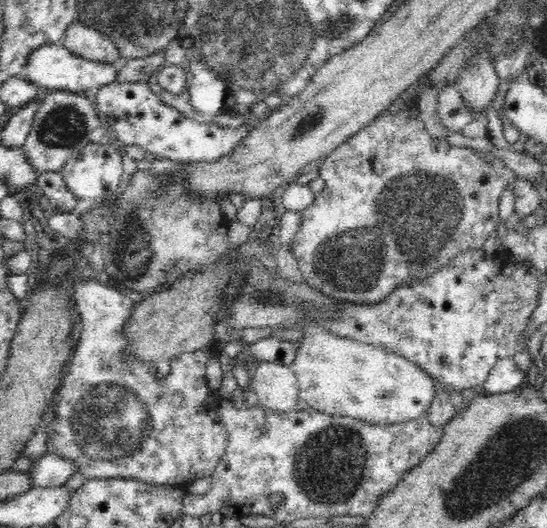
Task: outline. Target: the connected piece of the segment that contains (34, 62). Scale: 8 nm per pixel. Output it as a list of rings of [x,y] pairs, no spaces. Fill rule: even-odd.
[[[51,44],[37,48],[31,55],[28,55],[28,62],[21,74],[43,89],[84,93],[91,87],[103,87],[103,85],[115,82],[117,74],[127,62],[128,60],[123,57],[117,57],[117,61],[113,61],[113,63],[93,61],[76,56],[62,44]]]

